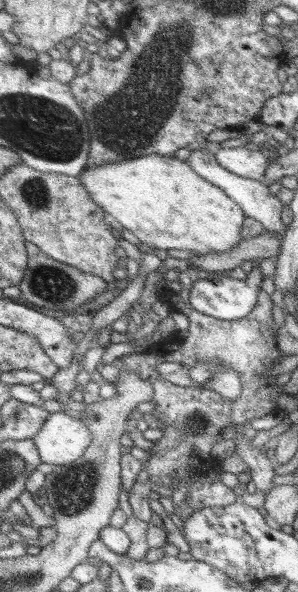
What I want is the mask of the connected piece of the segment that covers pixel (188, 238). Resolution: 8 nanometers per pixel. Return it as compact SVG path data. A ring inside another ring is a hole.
M143 156L127 161L86 167L78 176L89 196L98 204L114 224L134 234L143 244L159 250L191 250L195 254L227 252L244 239L241 235L244 210L214 184L199 176L187 162L175 157Z

